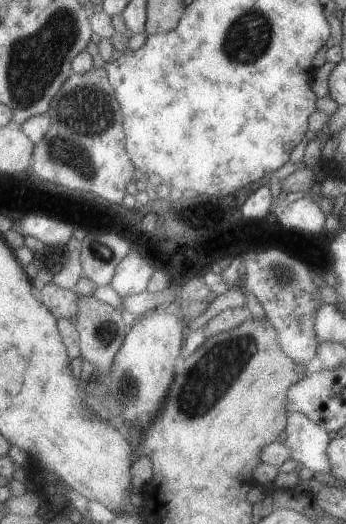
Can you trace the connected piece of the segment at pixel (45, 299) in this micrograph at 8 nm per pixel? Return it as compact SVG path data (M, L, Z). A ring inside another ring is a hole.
M49 282L42 287L41 292L41 303L50 309L56 320L61 318L70 320L77 315L80 295L75 290Z

